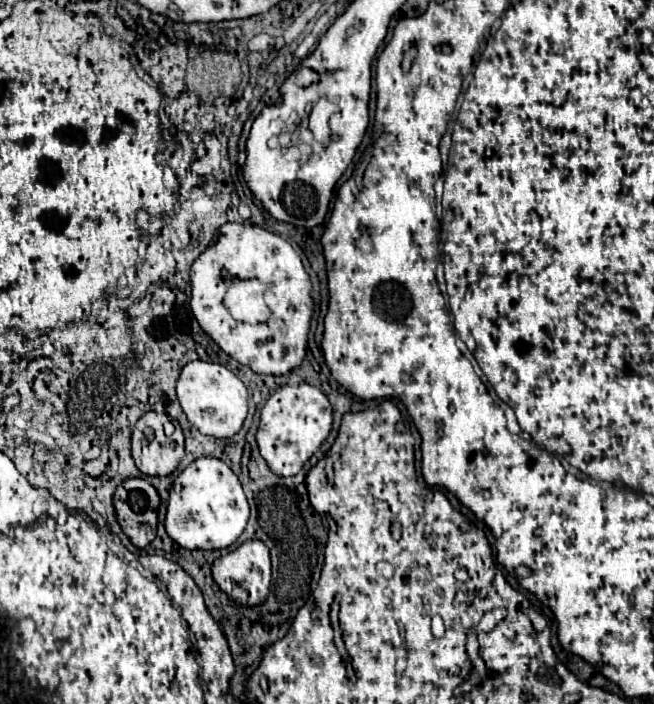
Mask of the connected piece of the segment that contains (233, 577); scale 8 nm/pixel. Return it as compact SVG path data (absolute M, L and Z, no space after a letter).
M248 540L240 548L220 556L212 564L212 578L220 586L222 592L230 594L230 584L238 584L246 590L248 594L248 604L246 606L260 606L268 594L270 594L270 554L264 542L260 540Z

